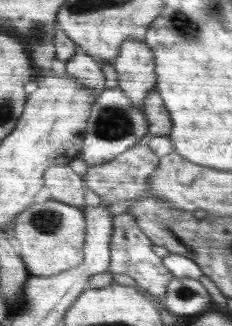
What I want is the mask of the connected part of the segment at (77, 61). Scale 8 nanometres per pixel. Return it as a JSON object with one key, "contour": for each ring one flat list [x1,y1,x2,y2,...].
{"contour":[[79,47,76,49,75,56,67,61,66,73,94,95,94,103,106,89,106,79,100,61]]}

